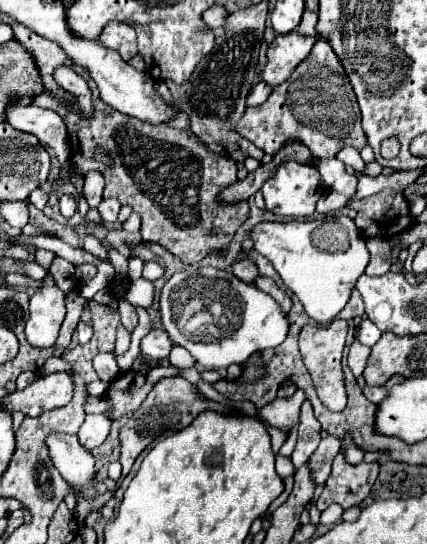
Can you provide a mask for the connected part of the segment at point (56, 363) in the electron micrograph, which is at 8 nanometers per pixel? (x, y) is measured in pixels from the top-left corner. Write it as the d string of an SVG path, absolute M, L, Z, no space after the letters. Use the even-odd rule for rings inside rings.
M48 357L46 363L44 363L44 367L42 367L44 375L56 373L56 371L62 371L62 369L68 369L68 365L66 365L66 361L62 357Z

